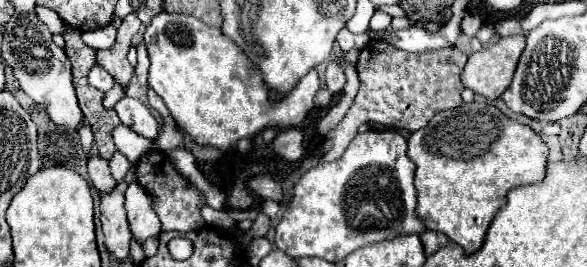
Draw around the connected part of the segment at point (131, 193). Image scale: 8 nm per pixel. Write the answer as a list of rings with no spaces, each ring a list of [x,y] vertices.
[[[132,181],[126,189],[126,211],[130,233],[138,243],[144,243],[148,237],[160,235],[160,219],[152,211],[148,195],[144,195],[142,187]]]

